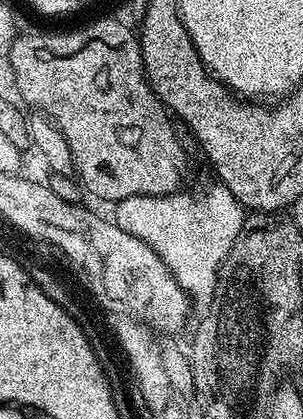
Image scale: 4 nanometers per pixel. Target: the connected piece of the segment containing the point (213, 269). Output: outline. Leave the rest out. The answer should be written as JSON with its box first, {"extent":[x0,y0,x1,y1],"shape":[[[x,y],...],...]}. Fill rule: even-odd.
{"extent":[115,181,246,300],"shape":[[[219,181],[213,184],[201,199],[185,193],[150,195],[146,199],[148,205],[139,207],[142,199],[135,195],[115,204],[115,218],[119,220],[120,228],[146,241],[146,245],[162,257],[180,288],[193,300],[207,300],[215,292],[220,266],[230,253],[234,237],[238,237],[246,218],[246,208],[236,200],[234,193]],[[160,210],[164,210],[164,227],[160,227],[156,219],[147,219],[148,215],[160,215]]]}

